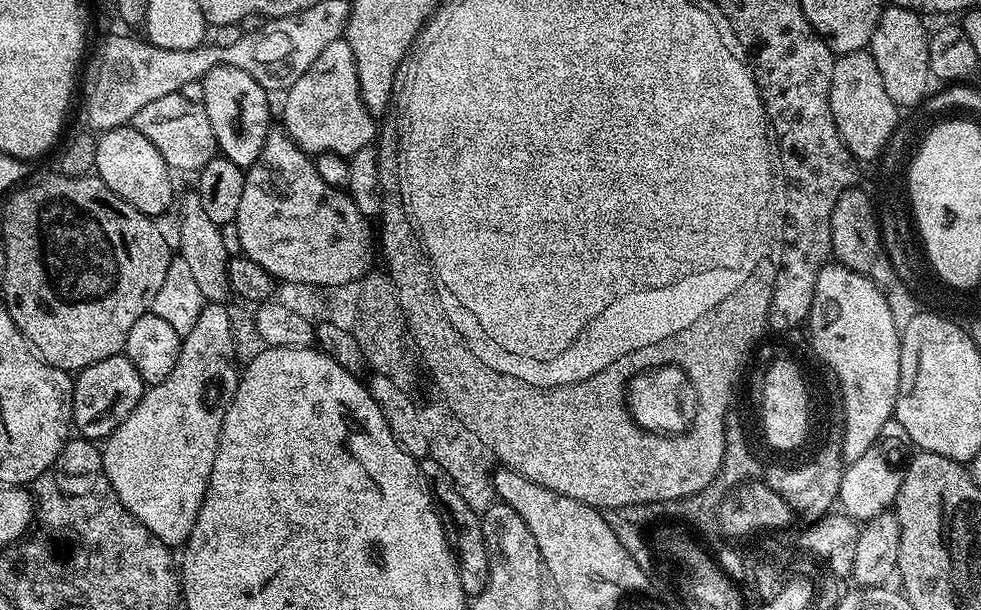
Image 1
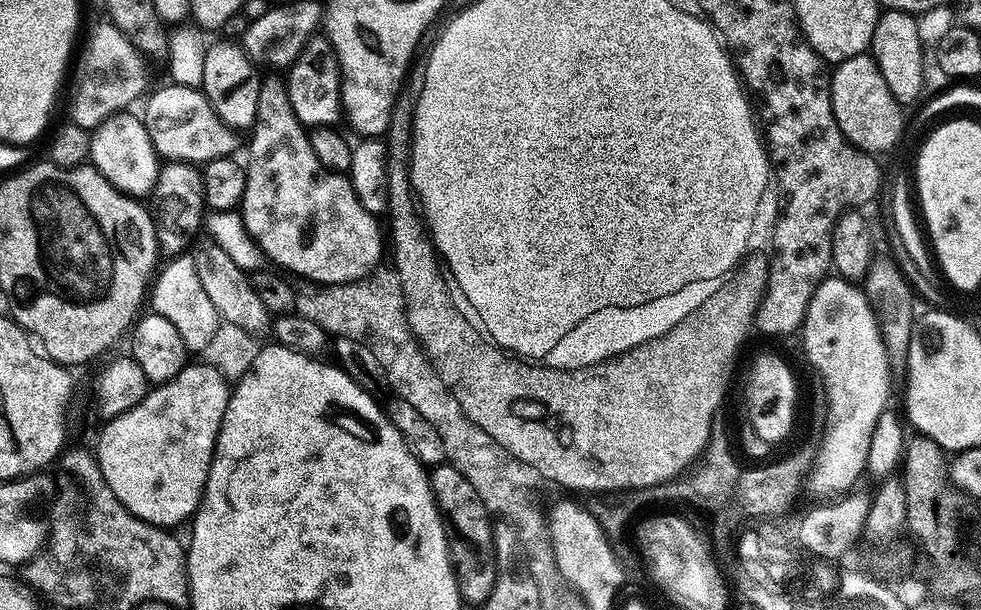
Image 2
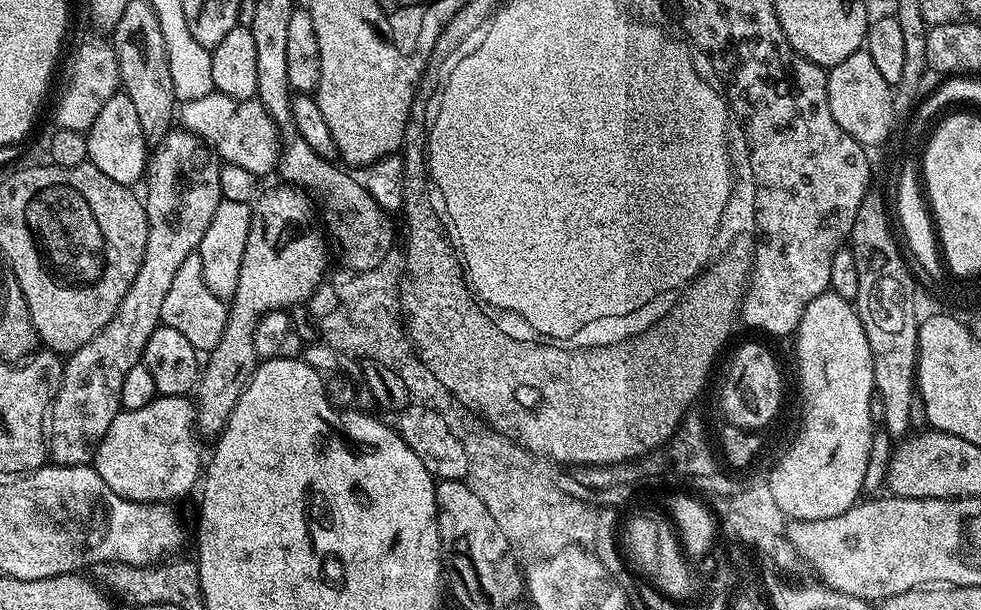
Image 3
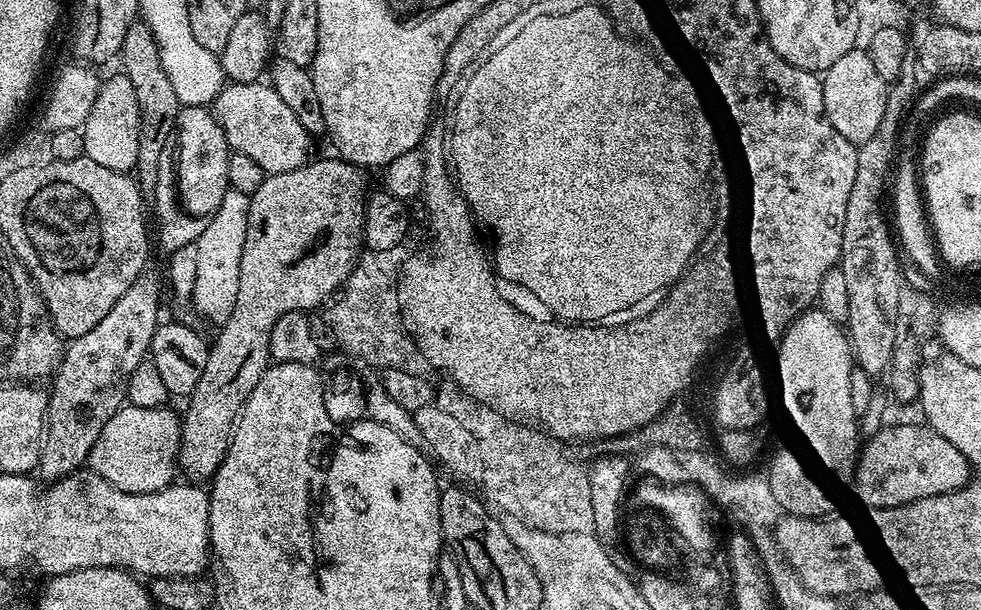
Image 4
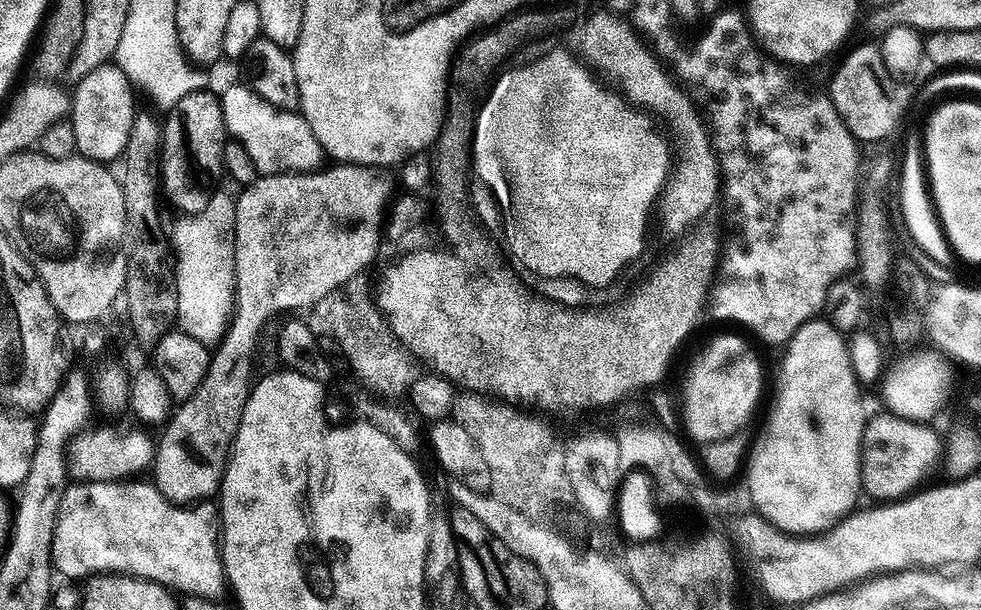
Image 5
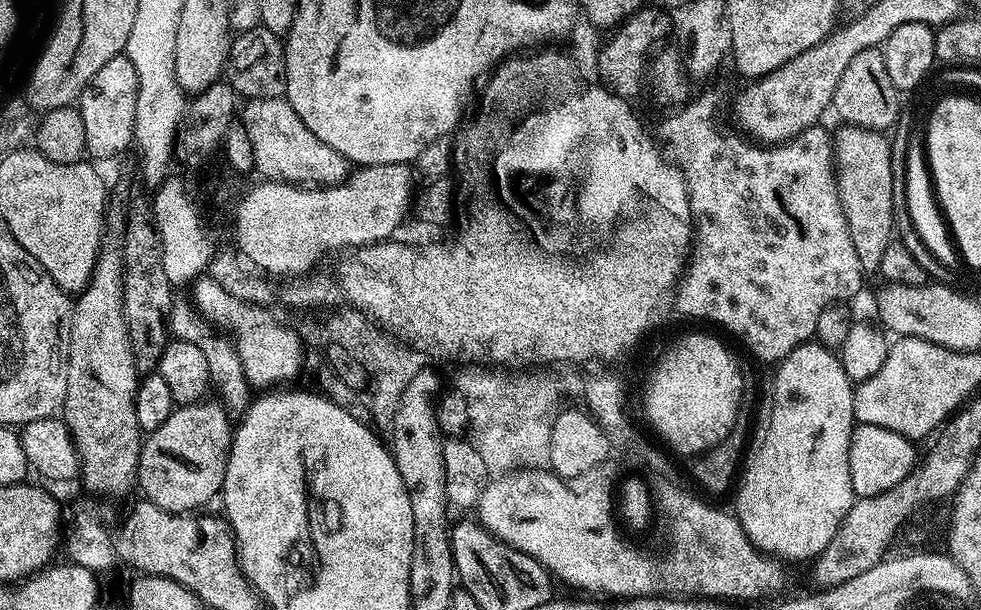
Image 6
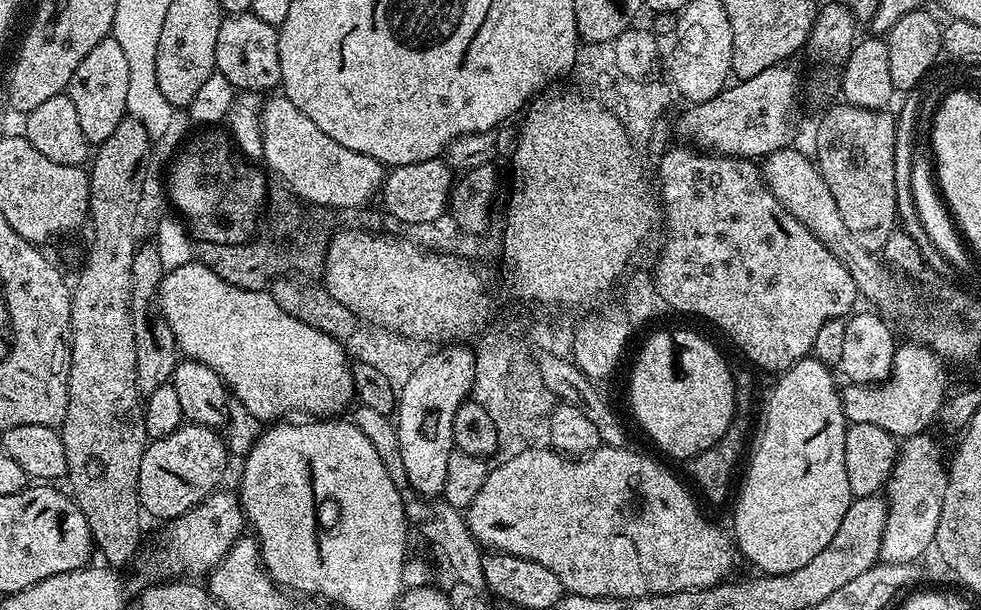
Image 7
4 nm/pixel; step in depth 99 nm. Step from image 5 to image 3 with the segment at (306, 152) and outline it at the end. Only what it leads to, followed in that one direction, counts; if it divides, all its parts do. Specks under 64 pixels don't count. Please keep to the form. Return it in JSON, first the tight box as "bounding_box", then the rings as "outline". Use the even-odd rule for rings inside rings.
{"bounding_box":[178,90,282,178],"outline":[[[213,90],[206,98],[183,101],[178,108],[178,120],[187,131],[203,138],[224,164],[242,166],[257,178],[264,178],[280,162],[282,132],[264,105],[256,98],[235,100]]]}

